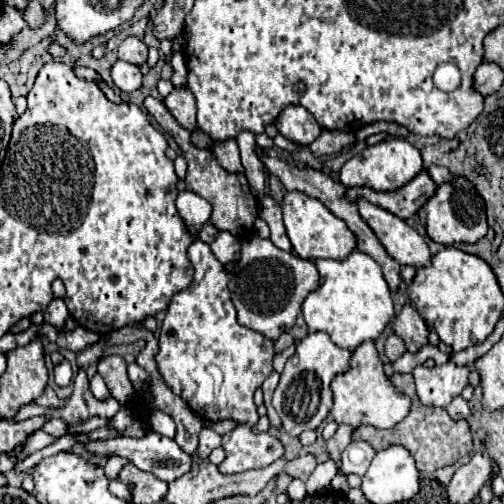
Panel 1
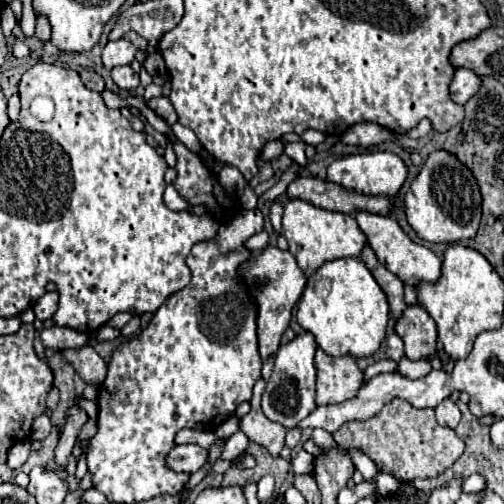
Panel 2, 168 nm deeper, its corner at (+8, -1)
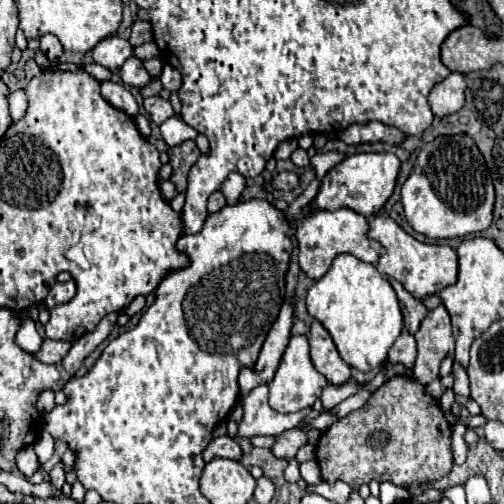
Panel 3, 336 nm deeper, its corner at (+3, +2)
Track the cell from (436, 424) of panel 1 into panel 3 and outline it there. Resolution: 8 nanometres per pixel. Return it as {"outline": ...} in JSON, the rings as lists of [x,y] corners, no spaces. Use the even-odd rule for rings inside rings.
{"outline":[[[393,376],[381,388],[377,388],[367,404],[343,420],[333,424],[325,430],[315,446],[315,458],[321,468],[321,476],[325,482],[347,482],[349,486],[369,484],[371,480],[377,482],[393,482],[403,488],[413,488],[427,482],[437,482],[439,478],[447,476],[453,466],[451,454],[451,426],[443,416],[439,402],[425,394],[425,386],[417,384],[411,376]]]}

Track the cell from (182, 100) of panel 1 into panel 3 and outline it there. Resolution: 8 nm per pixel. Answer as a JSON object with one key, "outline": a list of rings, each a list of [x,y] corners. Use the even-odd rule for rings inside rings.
{"outline":[[[151,96],[151,98],[145,98],[143,100],[143,108],[145,112],[149,114],[149,118],[155,122],[155,124],[161,124],[165,122],[167,118],[173,116],[173,108],[167,100],[163,100],[161,96]]]}

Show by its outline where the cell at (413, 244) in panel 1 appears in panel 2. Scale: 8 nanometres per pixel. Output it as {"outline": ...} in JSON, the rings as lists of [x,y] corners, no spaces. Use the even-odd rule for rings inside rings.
{"outline":[[[356,211],[352,215],[358,221],[362,233],[366,235],[370,247],[374,249],[378,261],[388,271],[392,271],[400,281],[404,281],[408,285],[418,285],[420,281],[434,283],[440,277],[440,265],[442,265],[440,259],[428,247],[414,243],[392,217],[384,217],[384,215],[376,215],[376,213],[368,213],[368,211]]]}

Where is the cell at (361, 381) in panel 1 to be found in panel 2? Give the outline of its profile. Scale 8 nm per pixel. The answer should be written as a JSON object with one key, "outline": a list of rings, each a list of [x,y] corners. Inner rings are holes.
{"outline":[[[322,349],[316,351],[316,403],[318,405],[336,405],[356,397],[356,391],[364,385],[364,371],[352,359],[352,355],[330,357]]]}

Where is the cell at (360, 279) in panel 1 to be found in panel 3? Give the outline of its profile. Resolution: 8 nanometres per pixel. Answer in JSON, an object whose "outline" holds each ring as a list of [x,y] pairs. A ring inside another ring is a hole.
{"outline":[[[339,254],[331,270],[309,288],[307,310],[329,330],[341,358],[361,372],[379,368],[403,330],[401,306],[389,280],[373,264],[351,254]]]}

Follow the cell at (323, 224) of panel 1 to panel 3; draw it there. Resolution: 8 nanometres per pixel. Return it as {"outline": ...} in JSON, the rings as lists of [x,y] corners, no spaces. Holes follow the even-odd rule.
{"outline":[[[337,208],[335,212],[321,210],[321,212],[305,218],[297,226],[297,232],[295,232],[295,236],[299,240],[299,264],[301,264],[301,270],[309,278],[319,280],[331,268],[333,258],[343,254],[343,252],[353,254],[353,256],[357,256],[363,262],[377,264],[379,256],[385,254],[385,248],[377,240],[367,238],[367,232],[369,232],[367,218],[357,214],[357,212],[353,212],[353,210],[349,210],[349,208]]]}

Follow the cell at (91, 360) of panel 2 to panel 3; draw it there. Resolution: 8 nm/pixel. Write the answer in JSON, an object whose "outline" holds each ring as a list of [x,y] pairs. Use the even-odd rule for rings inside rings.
{"outline":[[[45,338],[41,350],[35,352],[33,356],[35,356],[39,362],[43,362],[43,364],[57,364],[57,362],[61,362],[61,360],[67,356],[69,348],[71,348],[69,342],[63,342],[63,340],[55,342],[55,340]]]}

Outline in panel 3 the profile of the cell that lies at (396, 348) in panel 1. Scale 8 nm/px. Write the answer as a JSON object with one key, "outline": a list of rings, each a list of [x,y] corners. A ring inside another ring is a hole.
{"outline":[[[403,330],[401,336],[397,338],[397,342],[391,346],[391,352],[389,352],[389,360],[391,362],[399,362],[403,364],[407,370],[411,370],[413,362],[415,362],[415,356],[417,356],[417,344],[415,344],[415,338]]]}

